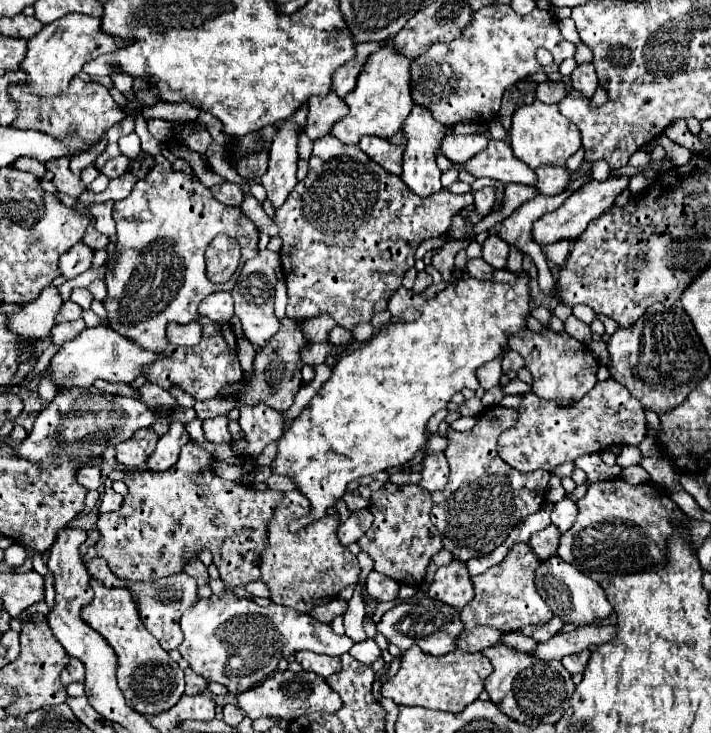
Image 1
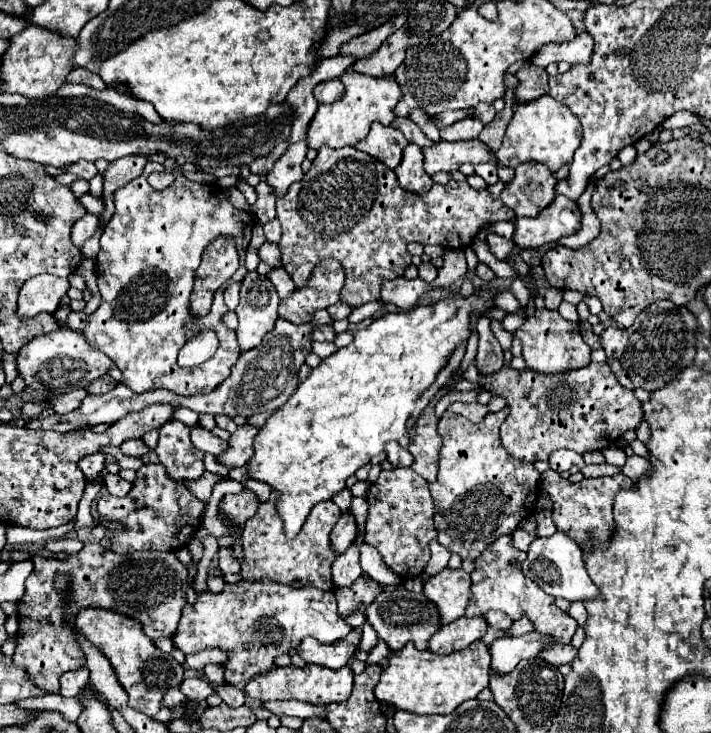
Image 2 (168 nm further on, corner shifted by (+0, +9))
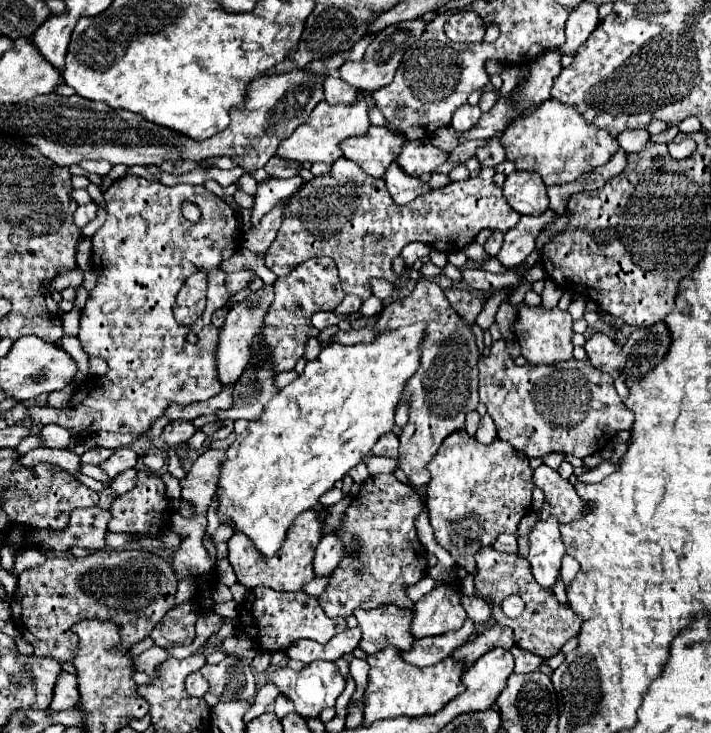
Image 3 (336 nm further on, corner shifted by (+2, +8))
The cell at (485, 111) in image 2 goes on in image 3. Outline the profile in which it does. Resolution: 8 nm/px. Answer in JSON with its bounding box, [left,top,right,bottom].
[479,91,499,111]

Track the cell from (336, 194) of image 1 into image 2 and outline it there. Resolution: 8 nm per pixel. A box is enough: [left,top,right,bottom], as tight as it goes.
[277,146,513,308]

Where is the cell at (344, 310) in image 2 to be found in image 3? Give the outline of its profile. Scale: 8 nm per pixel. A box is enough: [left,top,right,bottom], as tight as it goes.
[335,295,363,313]

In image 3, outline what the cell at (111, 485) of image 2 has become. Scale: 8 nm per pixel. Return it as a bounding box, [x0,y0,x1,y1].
[111,469,137,495]

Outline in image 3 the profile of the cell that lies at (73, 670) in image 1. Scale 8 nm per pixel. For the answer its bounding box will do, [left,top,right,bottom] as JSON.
[49,671,77,713]

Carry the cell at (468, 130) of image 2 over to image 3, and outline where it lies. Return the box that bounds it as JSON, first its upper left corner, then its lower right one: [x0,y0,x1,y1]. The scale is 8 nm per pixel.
[451,105,481,131]

